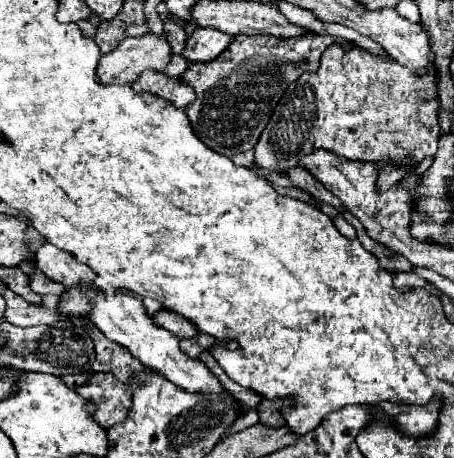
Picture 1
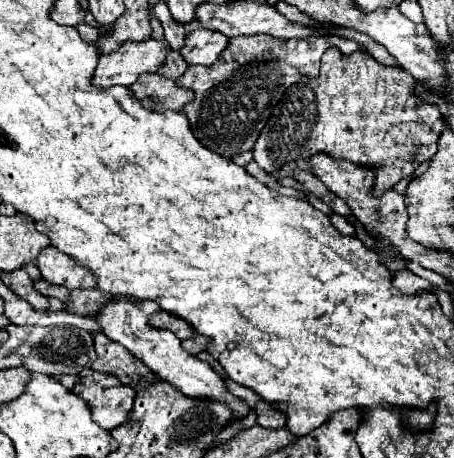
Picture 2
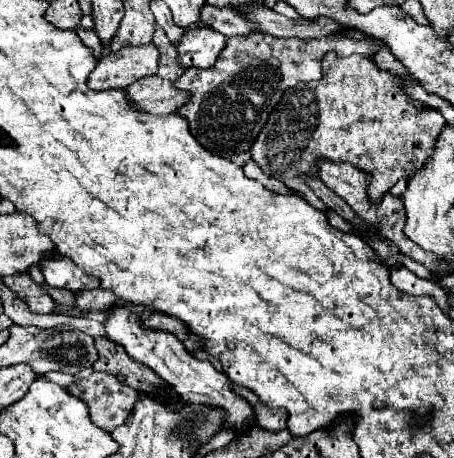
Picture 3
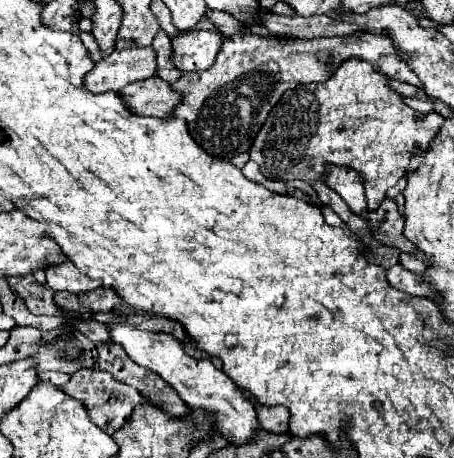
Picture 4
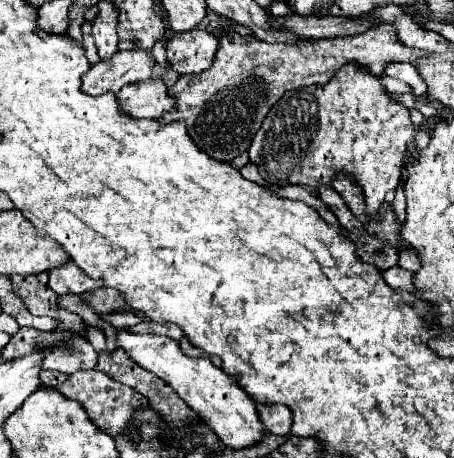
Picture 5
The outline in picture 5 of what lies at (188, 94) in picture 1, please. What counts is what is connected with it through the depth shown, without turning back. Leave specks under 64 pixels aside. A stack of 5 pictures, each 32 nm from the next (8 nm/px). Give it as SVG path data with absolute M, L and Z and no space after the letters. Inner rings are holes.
M154 78L124 86L116 94L116 98L120 104L120 112L132 118L158 118L174 104L174 98L166 92L164 82Z

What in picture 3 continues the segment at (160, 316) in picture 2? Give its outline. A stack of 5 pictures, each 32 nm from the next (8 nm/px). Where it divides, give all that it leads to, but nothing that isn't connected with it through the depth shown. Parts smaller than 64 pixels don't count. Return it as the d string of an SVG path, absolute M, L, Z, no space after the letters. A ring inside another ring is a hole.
M152 312L146 320L144 320L144 328L150 328L150 330L164 330L164 332L172 332L178 340L186 340L188 336L190 336L190 332L188 332L188 328L180 322L180 320L176 320L176 318L170 318L170 316L166 316L166 314L156 314L156 312Z

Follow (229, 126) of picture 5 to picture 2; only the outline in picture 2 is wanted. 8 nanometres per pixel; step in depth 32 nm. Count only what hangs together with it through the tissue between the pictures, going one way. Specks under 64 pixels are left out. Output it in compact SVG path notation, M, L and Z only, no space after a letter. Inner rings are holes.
M256 34L232 38L220 54L218 62L212 66L188 66L176 84L194 92L194 100L182 108L190 120L194 136L208 150L226 158L250 150L284 90L304 76L316 78L320 72L320 58L328 48L338 48L346 56L352 52L366 52L362 44L330 34L304 38L300 42L276 40L272 36ZM244 114L248 120L244 120Z

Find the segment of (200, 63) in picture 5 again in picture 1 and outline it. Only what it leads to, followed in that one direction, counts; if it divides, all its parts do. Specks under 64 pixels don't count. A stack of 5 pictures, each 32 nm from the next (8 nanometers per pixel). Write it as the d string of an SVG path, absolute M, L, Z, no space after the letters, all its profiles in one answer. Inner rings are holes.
M196 28L186 40L186 48L182 50L182 56L188 62L208 62L220 56L220 52L224 52L230 42L232 42L232 36L220 30Z

